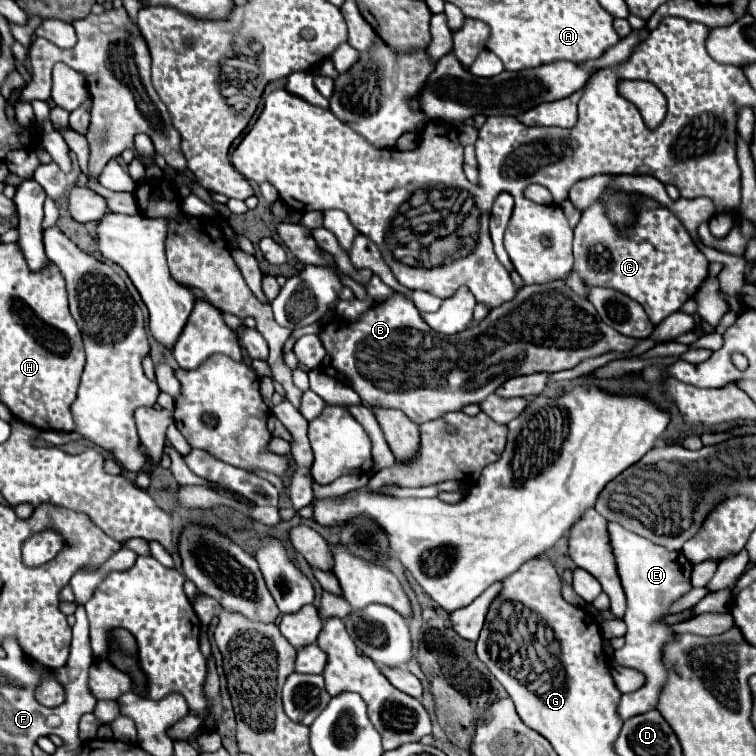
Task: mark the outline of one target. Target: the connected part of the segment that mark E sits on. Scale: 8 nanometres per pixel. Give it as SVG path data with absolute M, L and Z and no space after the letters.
M608 523L608 531L612 537L610 543L616 555L620 581L628 599L628 609L624 615L624 623L628 625L626 645L614 651L614 661L622 667L634 667L646 675L646 683L642 689L624 693L620 699L620 717L630 719L632 715L652 711L660 701L660 693L668 679L668 671L664 665L664 645L674 639L672 627L664 623L662 617L668 617L674 601L678 601L692 589L692 563L684 557L682 551L664 549L662 545L656 545L654 541L648 541L646 537L640 537L616 523Z

